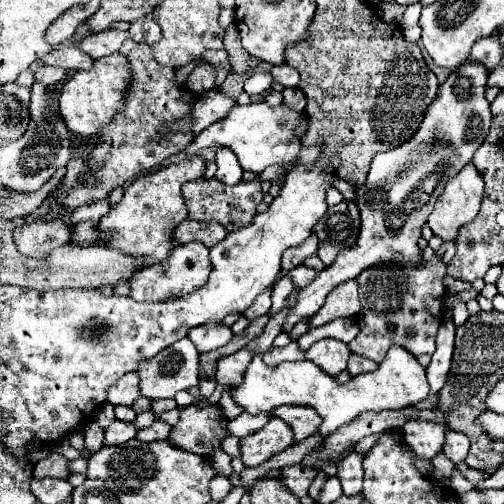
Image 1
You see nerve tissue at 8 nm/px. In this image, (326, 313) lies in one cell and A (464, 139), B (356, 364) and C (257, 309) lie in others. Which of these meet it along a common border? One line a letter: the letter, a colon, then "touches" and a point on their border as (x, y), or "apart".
A: touches (330, 293)
B: apart
C: apart

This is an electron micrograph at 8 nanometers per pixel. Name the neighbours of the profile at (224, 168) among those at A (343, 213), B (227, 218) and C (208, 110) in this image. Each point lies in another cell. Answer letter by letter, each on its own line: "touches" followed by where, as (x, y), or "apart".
A: apart
B: touches (226, 183)
C: apart

